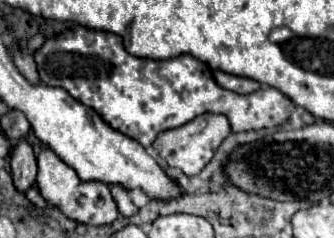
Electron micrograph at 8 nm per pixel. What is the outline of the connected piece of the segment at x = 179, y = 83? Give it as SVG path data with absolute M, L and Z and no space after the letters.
M83 26L67 28L59 36L47 40L35 52L35 62L37 62L39 78L43 84L65 88L75 100L81 100L81 104L93 108L115 130L121 130L125 136L137 140L143 146L151 146L153 140L157 138L157 134L161 134L169 128L179 128L181 124L187 124L189 120L193 120L195 116L205 114L205 112L225 114L229 118L231 130L243 132L243 130L261 130L261 128L279 126L285 120L289 120L291 108L293 108L291 100L285 98L277 88L263 86L261 90L257 90L253 94L235 94L231 90L221 88L213 80L211 68L189 54L183 54L183 56L177 56L171 60L137 58L121 46L121 38L117 34L91 30L91 28L83 28Z

